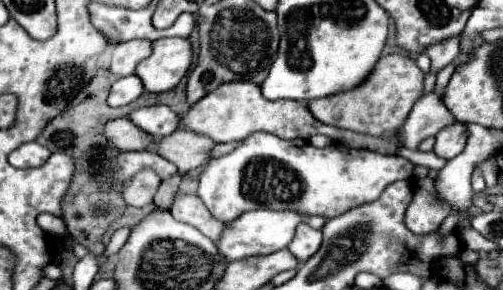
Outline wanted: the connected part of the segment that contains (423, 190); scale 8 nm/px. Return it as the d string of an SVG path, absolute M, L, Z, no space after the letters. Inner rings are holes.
M420 178L416 182L414 198L406 210L406 226L414 234L430 234L440 228L444 218L450 214L450 208L444 202L432 198L432 178Z

